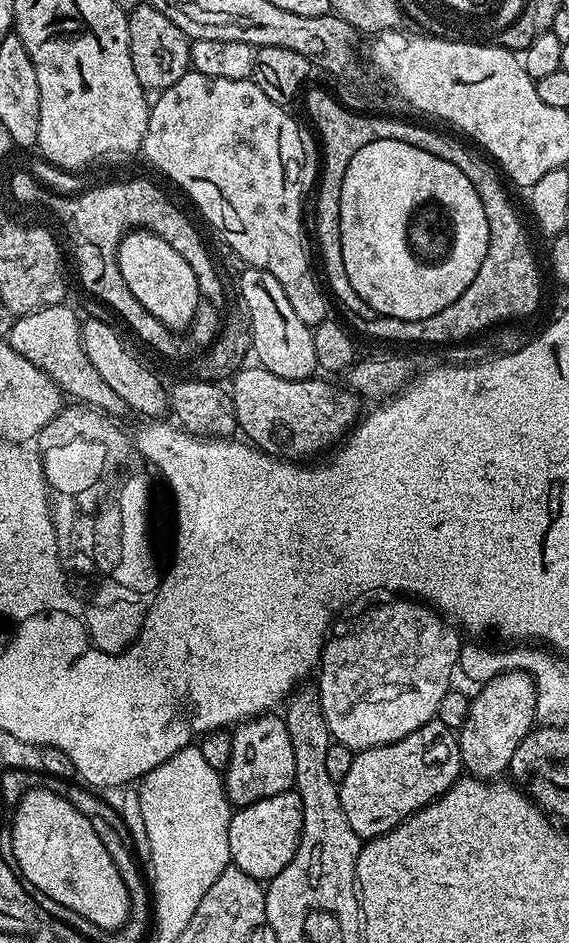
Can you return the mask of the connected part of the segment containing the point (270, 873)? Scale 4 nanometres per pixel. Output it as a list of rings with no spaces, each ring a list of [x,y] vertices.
[[[295,790],[237,807],[230,822],[230,861],[261,882],[273,880],[292,861],[302,834],[302,802]]]

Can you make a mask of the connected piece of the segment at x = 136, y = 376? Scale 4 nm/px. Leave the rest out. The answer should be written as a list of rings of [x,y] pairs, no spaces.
[[[85,319],[80,325],[82,350],[90,358],[90,363],[102,374],[102,379],[114,390],[115,394],[126,402],[133,413],[144,416],[140,418],[160,418],[169,411],[166,384],[163,384],[142,361],[128,353],[120,336],[104,320]]]

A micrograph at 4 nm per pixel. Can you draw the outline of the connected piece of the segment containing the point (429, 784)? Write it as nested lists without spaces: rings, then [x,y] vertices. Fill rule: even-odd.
[[[431,720],[398,742],[374,746],[353,755],[350,770],[338,786],[346,822],[350,822],[350,830],[354,830],[361,841],[373,840],[375,836],[394,830],[419,808],[437,800],[461,776],[457,733],[440,720]]]

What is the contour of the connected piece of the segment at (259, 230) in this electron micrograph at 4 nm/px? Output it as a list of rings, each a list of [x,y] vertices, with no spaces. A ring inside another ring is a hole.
[[[191,70],[182,78],[178,78],[178,82],[174,82],[174,86],[163,89],[157,96],[160,97],[157,100],[153,99],[150,104],[148,125],[146,126],[142,149],[143,155],[148,155],[149,162],[154,167],[161,168],[196,203],[197,210],[224,235],[225,242],[245,260],[243,263],[247,267],[261,268],[266,270],[266,274],[274,274],[274,278],[278,278],[282,290],[286,290],[286,298],[290,298],[290,306],[294,306],[294,314],[298,314],[298,318],[302,318],[302,322],[315,326],[321,324],[323,320],[329,319],[329,297],[326,295],[318,276],[318,281],[316,281],[316,276],[312,273],[314,260],[313,257],[312,260],[308,257],[310,240],[309,237],[308,240],[304,237],[304,140],[300,137],[300,128],[296,125],[295,118],[287,112],[289,109],[285,105],[266,98],[266,93],[263,90],[258,90],[258,86],[251,78],[246,80],[210,78],[206,74],[198,74]]]

